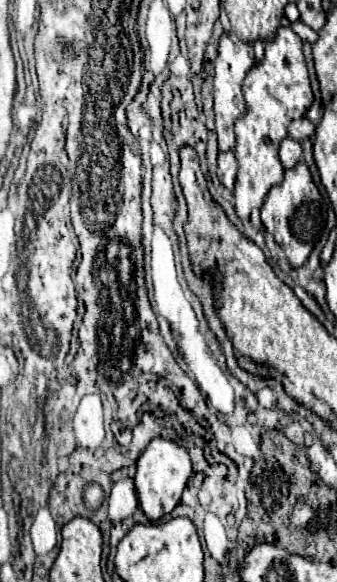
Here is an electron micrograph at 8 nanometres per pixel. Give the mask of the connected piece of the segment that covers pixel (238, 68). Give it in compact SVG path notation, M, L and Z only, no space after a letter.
M224 33L218 43L218 57L216 57L216 75L214 75L214 113L216 113L216 133L218 133L218 147L220 151L228 151L236 145L234 123L244 113L244 97L242 97L242 81L248 71L256 65L252 45Z

